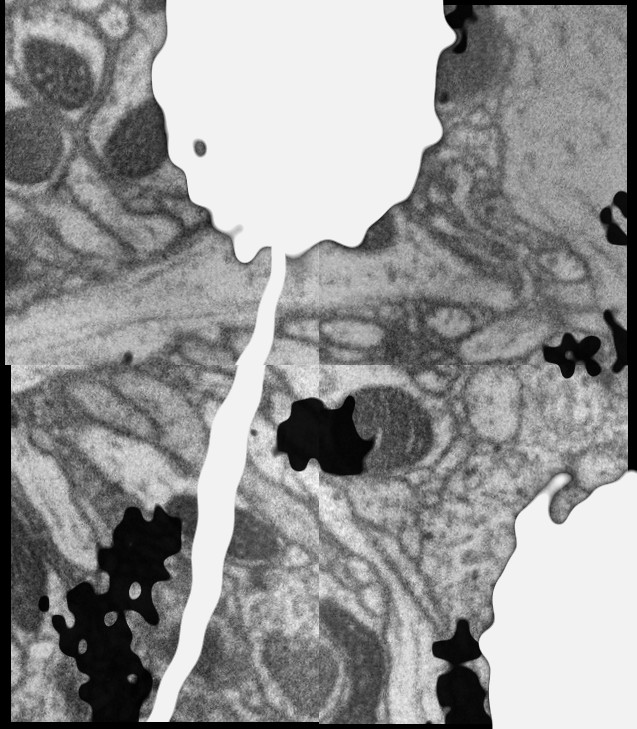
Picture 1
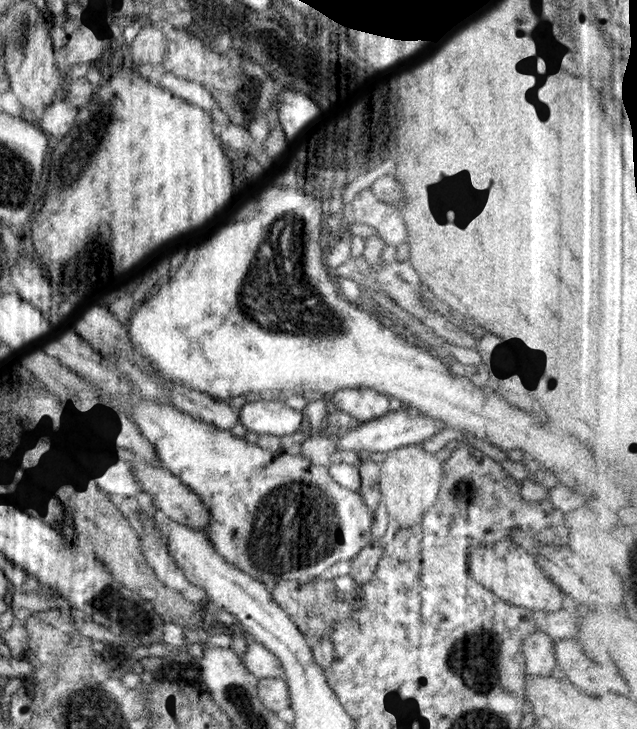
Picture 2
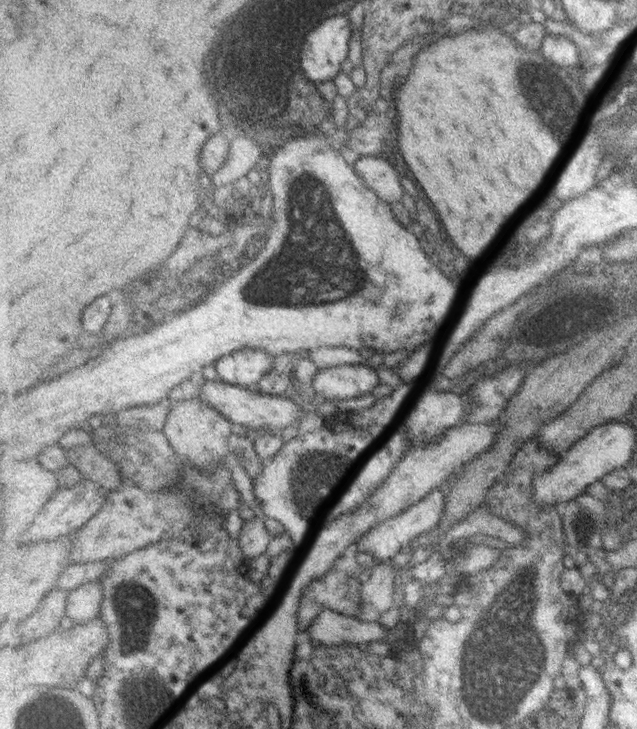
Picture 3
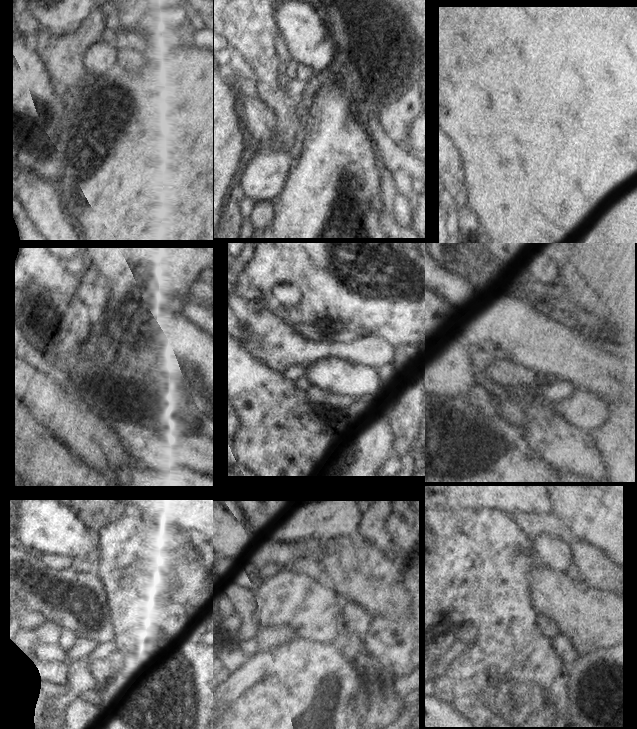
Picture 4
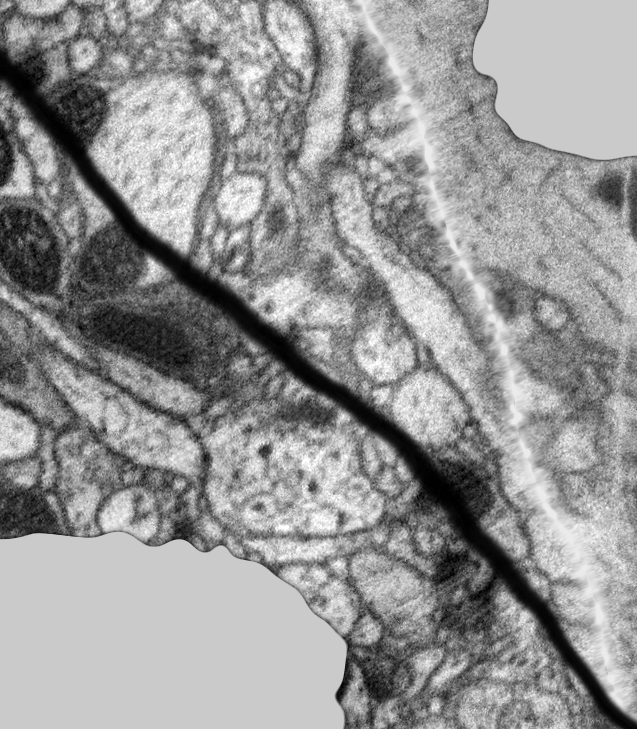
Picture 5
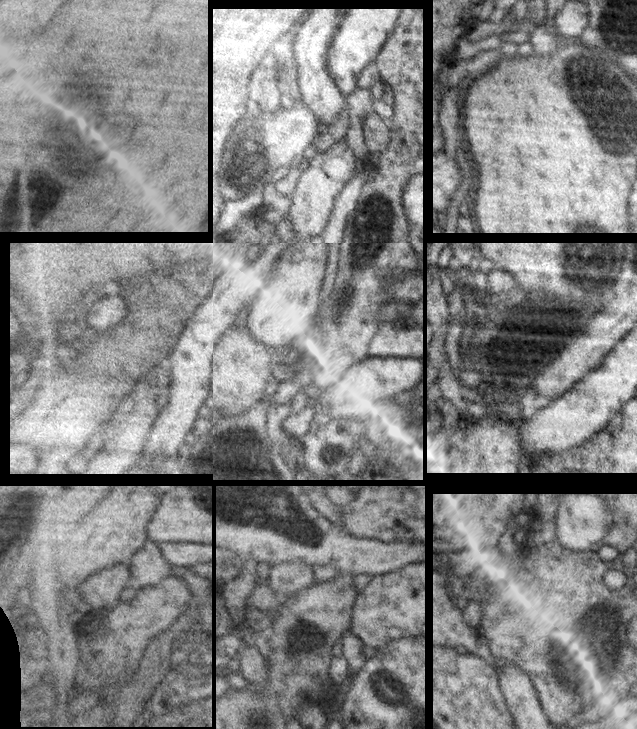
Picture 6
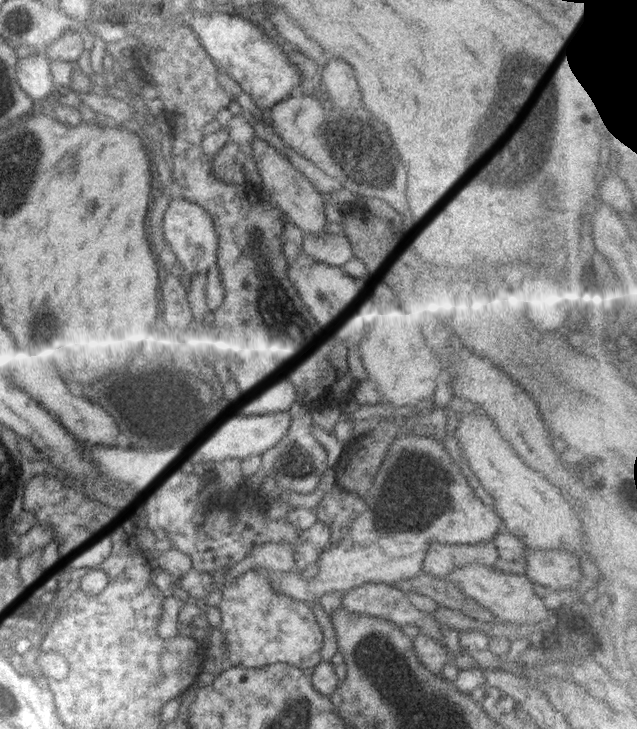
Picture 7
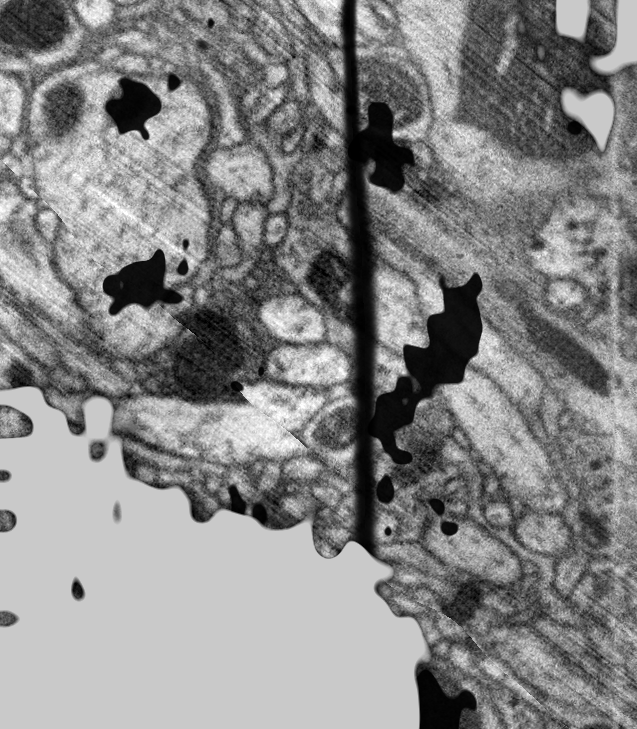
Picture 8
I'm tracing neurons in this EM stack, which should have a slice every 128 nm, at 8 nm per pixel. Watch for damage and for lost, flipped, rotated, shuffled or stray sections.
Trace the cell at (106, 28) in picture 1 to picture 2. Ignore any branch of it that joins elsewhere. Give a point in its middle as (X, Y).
(58, 119)

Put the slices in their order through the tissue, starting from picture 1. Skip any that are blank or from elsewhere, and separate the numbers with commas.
1, 2, 3, 4, 5, 6, 7, 8

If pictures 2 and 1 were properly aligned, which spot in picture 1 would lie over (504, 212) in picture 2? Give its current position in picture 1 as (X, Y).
(587, 128)

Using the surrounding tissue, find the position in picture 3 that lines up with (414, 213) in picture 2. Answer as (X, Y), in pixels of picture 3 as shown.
(180, 180)

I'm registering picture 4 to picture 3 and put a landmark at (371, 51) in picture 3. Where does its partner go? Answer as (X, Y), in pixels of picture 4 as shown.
(268, 46)

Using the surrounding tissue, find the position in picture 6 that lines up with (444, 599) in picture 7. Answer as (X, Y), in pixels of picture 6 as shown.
(230, 590)

